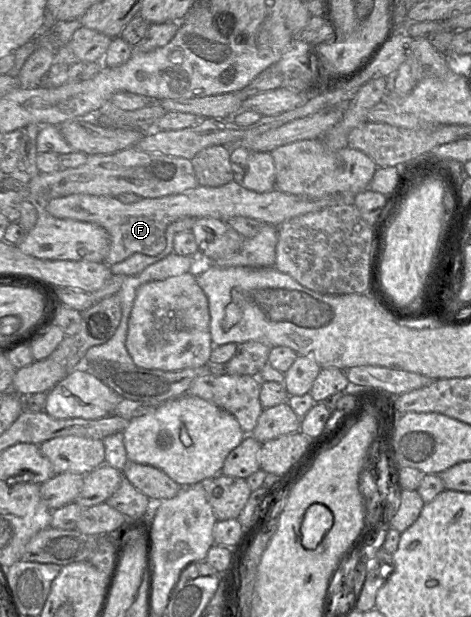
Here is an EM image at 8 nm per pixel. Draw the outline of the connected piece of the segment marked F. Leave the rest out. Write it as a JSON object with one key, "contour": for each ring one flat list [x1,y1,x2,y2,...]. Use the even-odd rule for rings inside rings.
{"contour":[[233,180,220,187,199,185,180,194,143,198,131,204,123,204,116,197,72,194,50,200,45,208,53,217,94,223,104,228,110,240,109,252,104,263,111,266,136,253,147,256,160,254,166,247,167,226,182,217,209,217,227,221,232,217,242,216,280,226,295,216,320,211,328,206,354,204,355,195,352,192,336,192,315,198,282,192,277,188,257,193]]}

